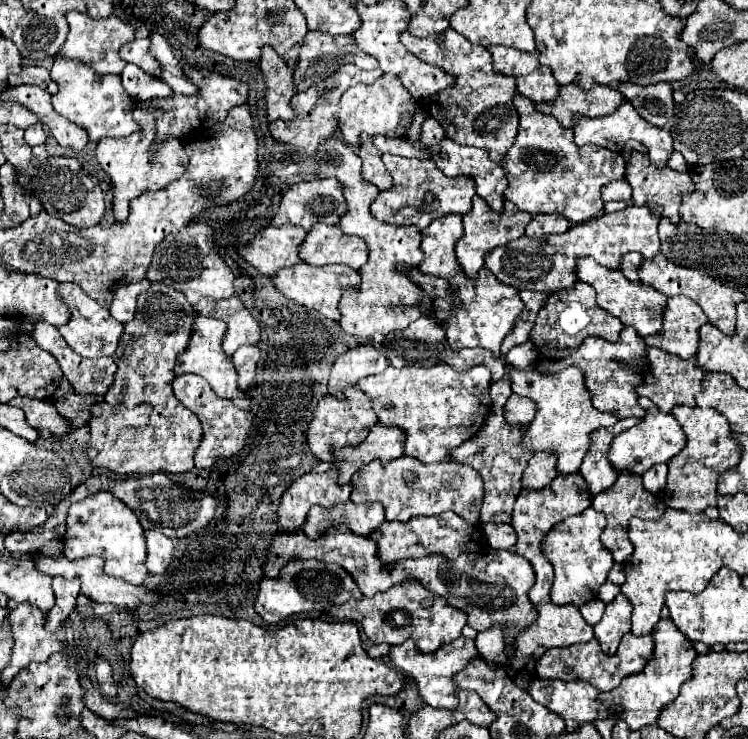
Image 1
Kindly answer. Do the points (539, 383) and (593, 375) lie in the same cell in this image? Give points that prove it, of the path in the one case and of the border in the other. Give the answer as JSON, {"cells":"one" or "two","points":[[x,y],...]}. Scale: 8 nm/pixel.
{"cells":"two","points":[[533,367],[541,374],[546,375],[555,375],[557,372],[561,372],[561,370],[568,367],[580,368],[584,387],[590,396]]}

